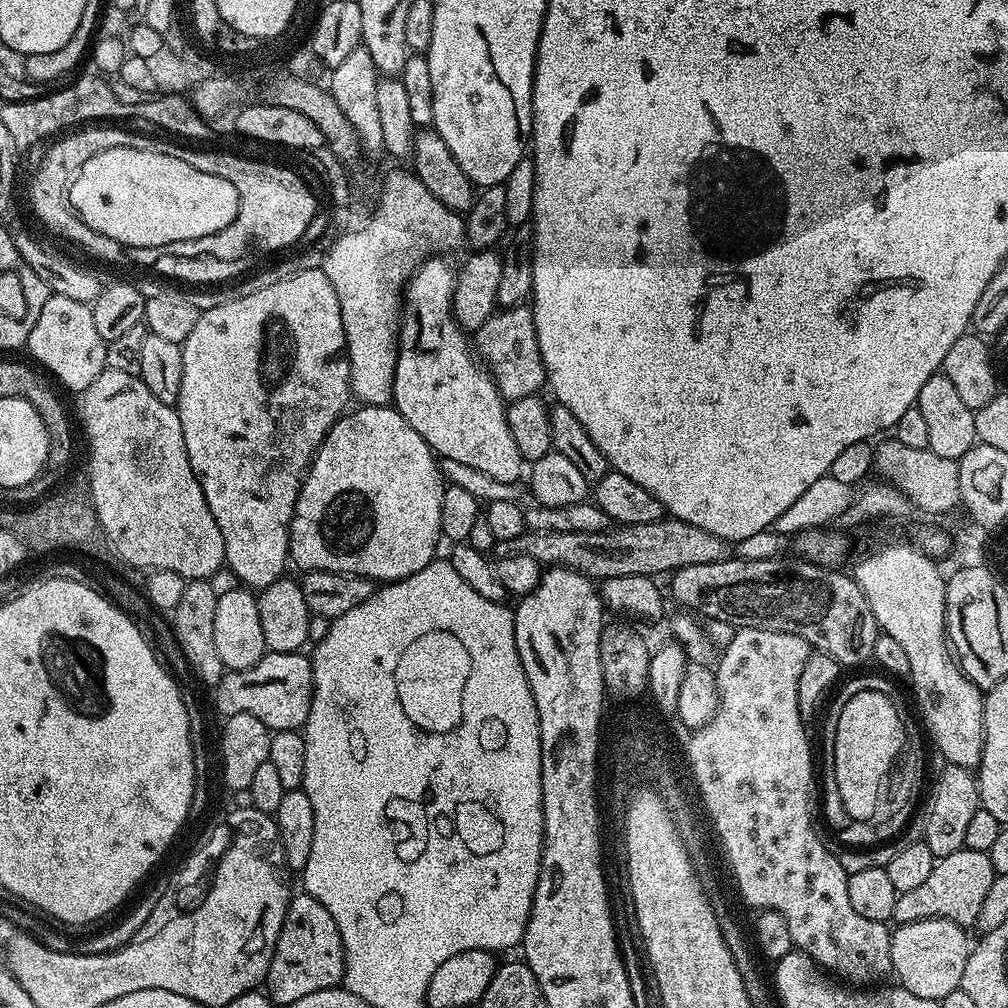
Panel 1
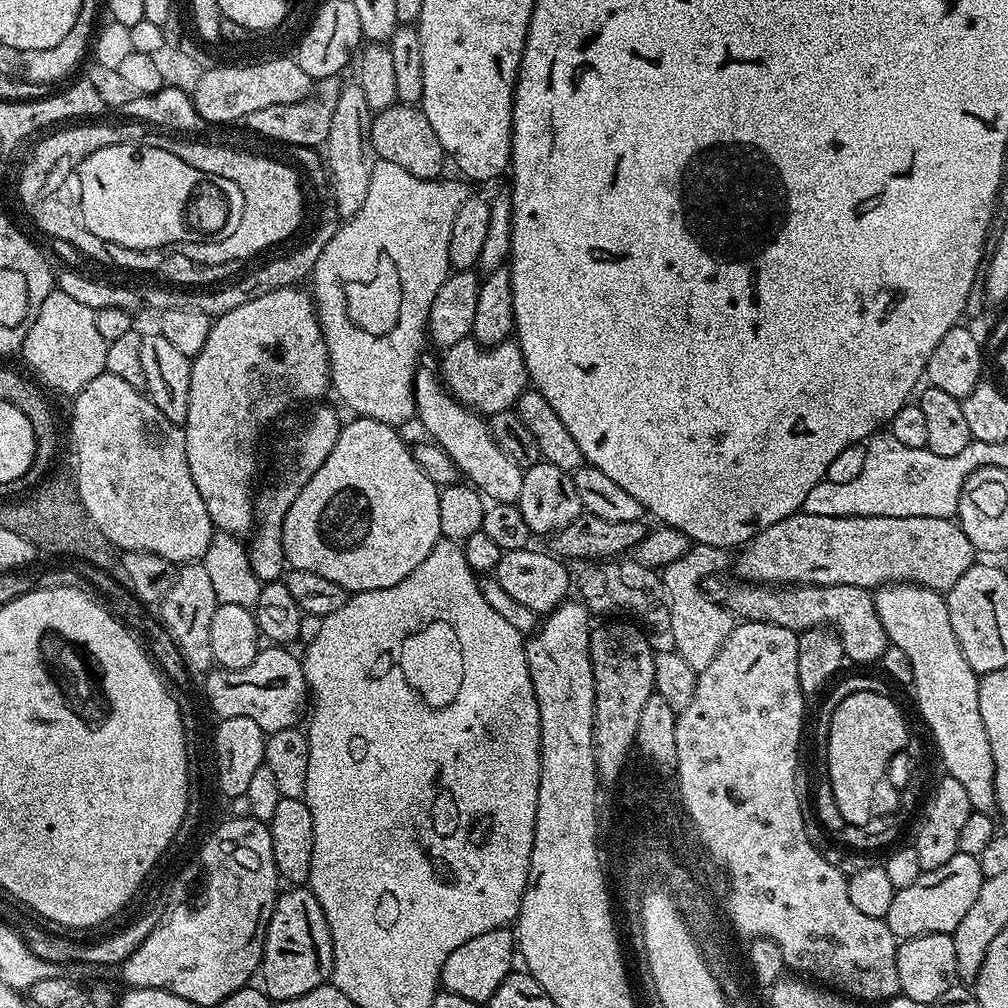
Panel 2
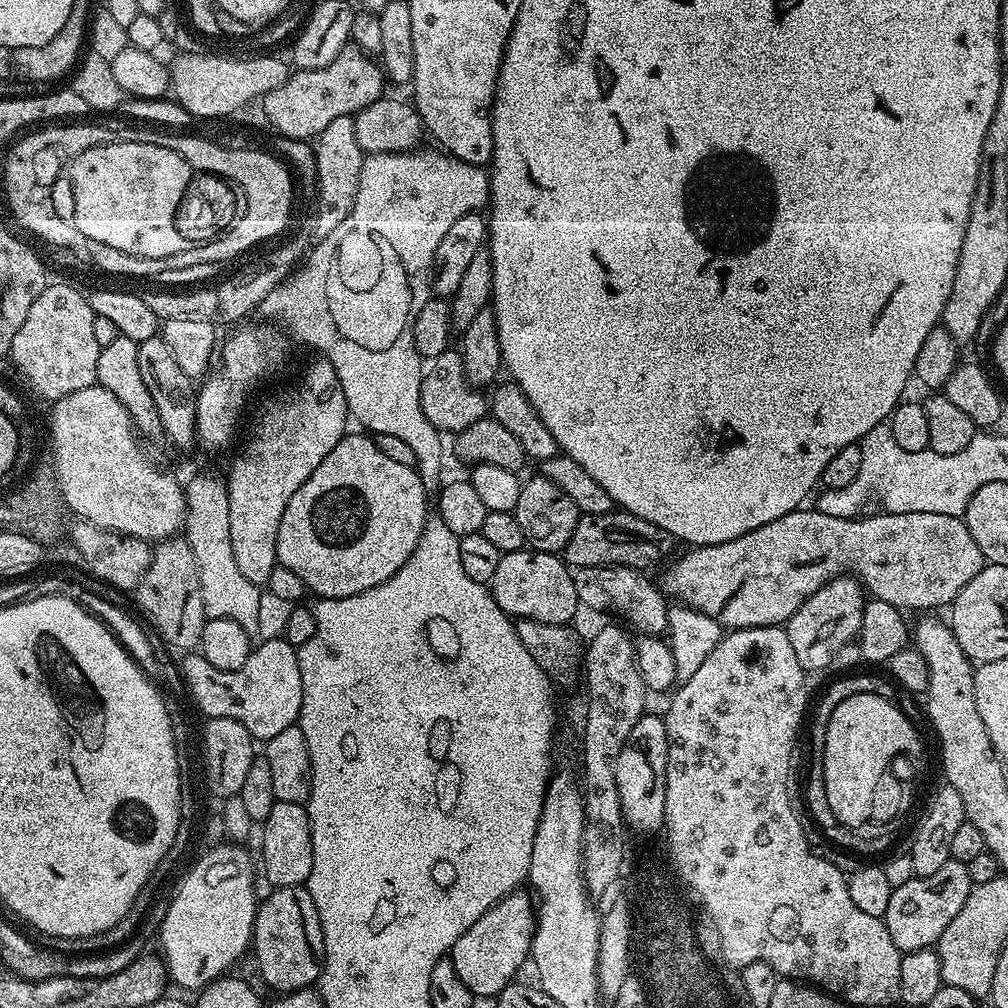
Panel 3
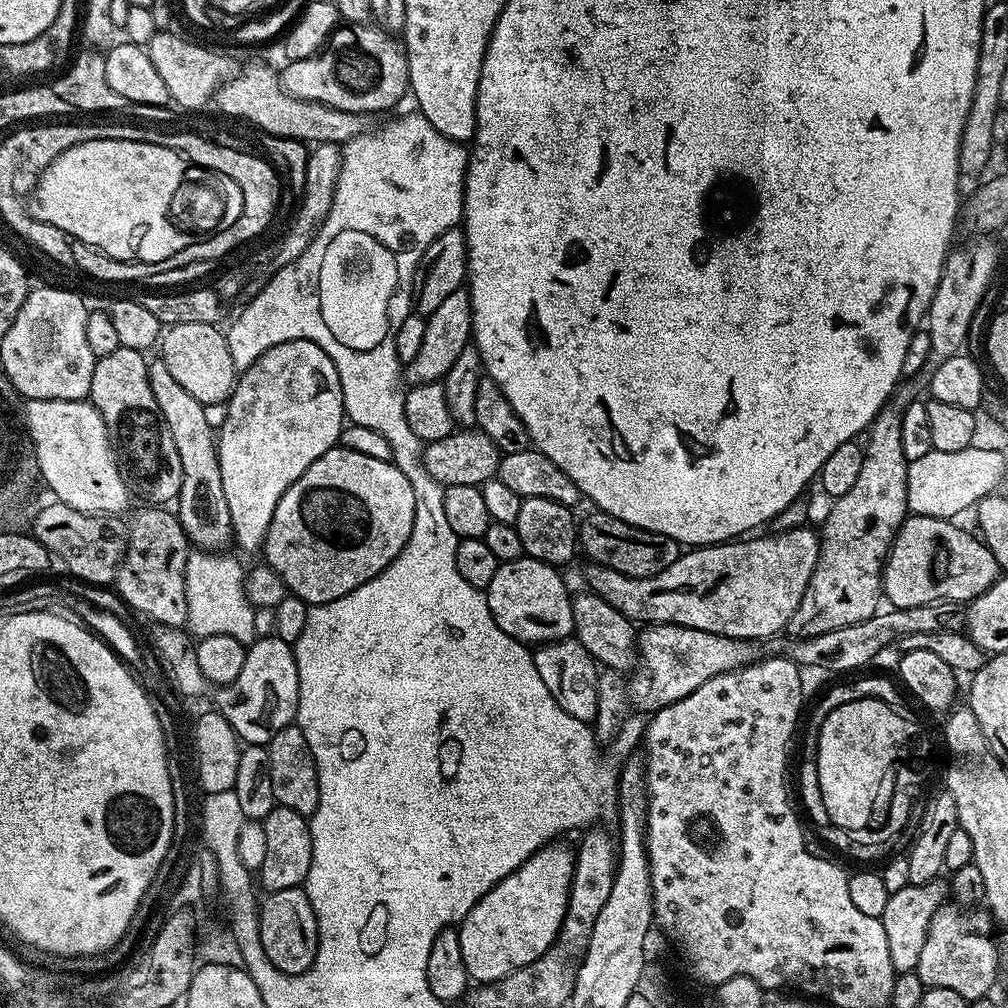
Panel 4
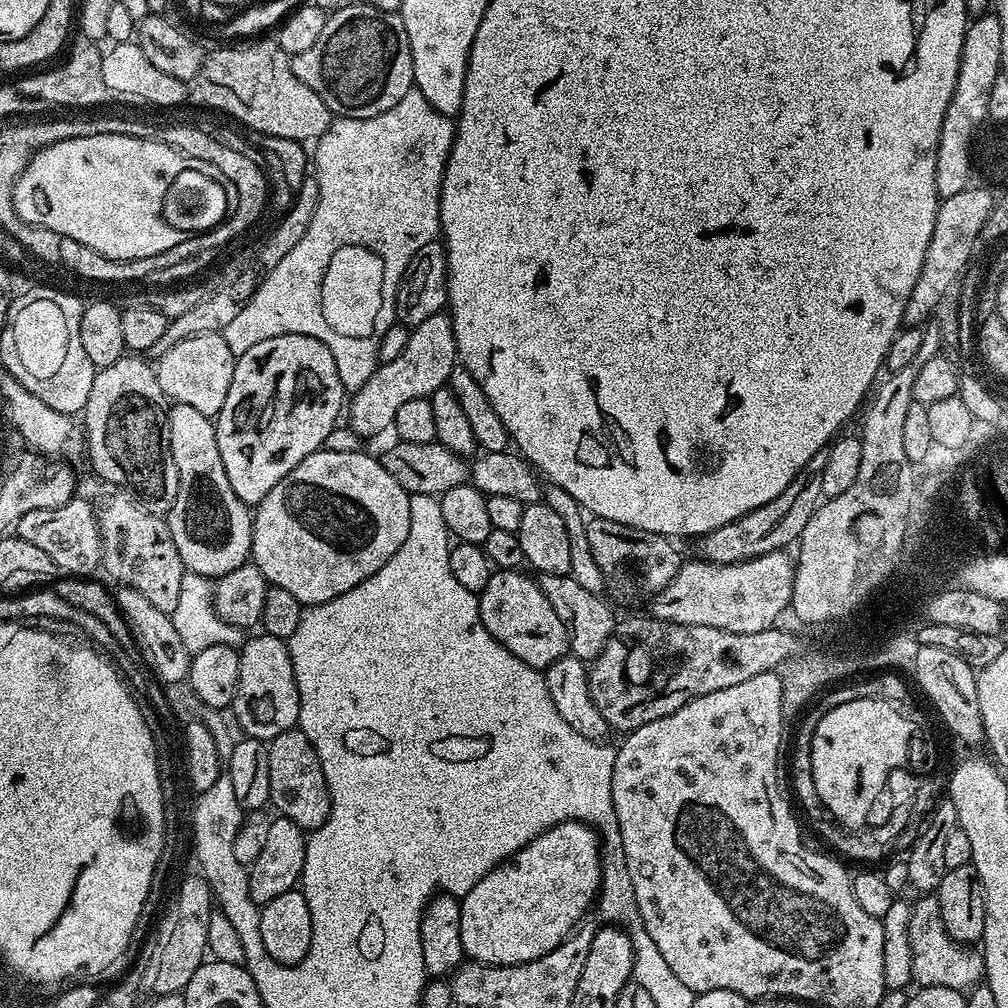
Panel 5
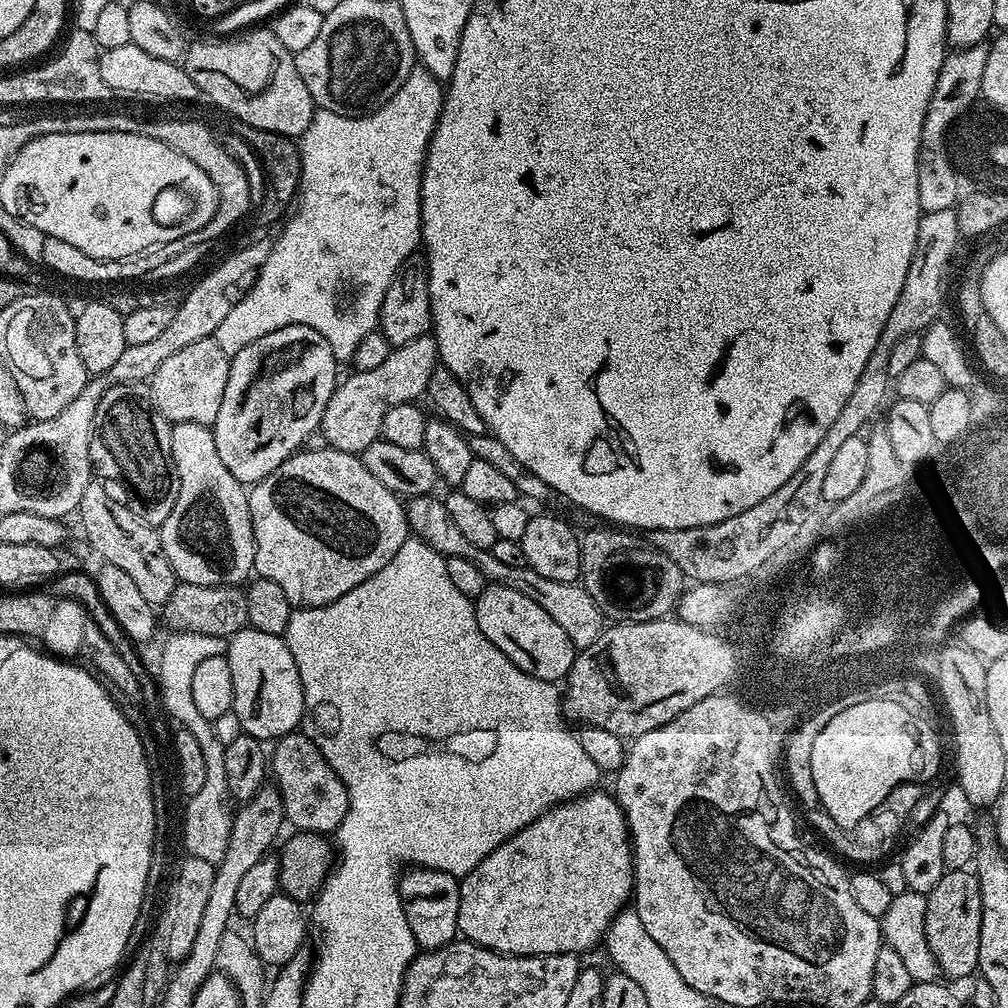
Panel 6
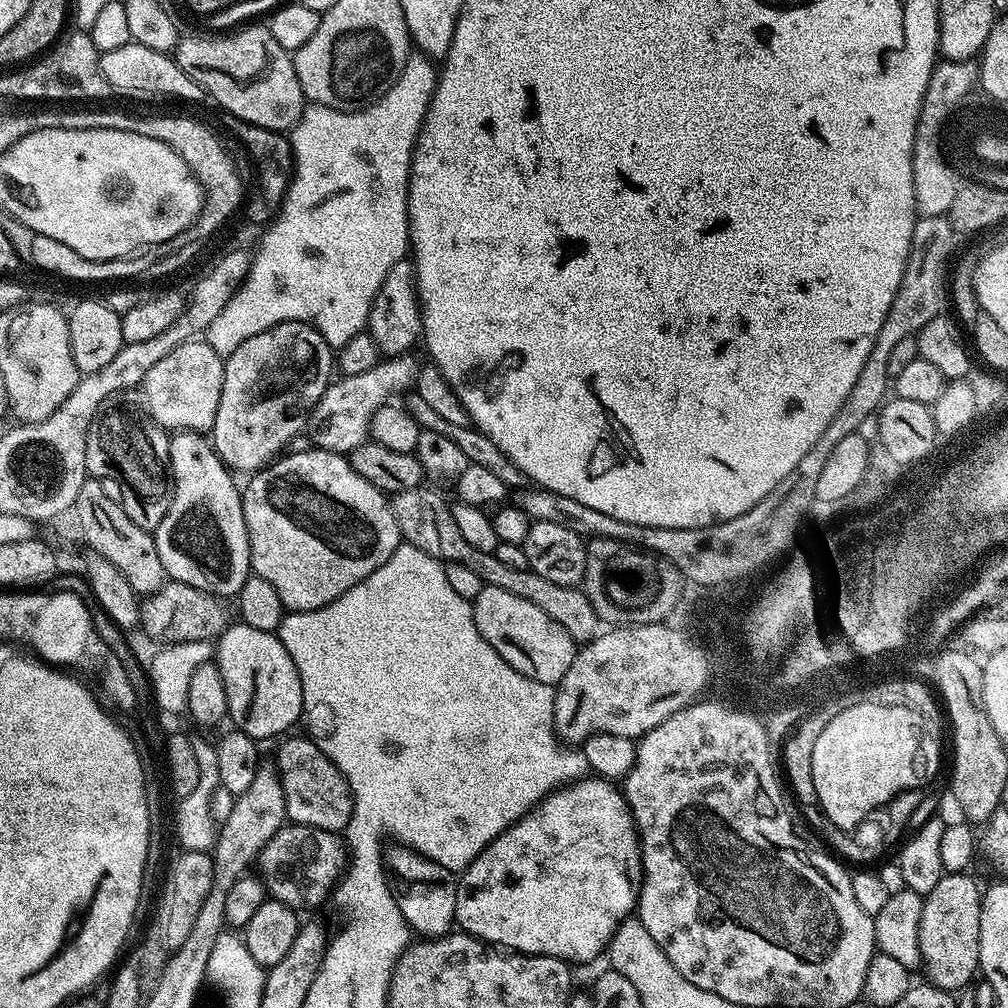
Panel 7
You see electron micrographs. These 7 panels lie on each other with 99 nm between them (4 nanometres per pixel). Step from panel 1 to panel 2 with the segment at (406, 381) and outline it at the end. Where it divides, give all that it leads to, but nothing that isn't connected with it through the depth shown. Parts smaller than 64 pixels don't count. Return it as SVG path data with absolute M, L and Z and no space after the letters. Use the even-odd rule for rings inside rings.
M417 367L416 381L412 387L416 403L415 419L425 428L432 443L438 445L456 463L461 477L471 484L477 492L489 501L497 504L517 503L522 494L524 469L517 466L514 458L502 452L498 442L488 429L488 421L480 413L472 411L464 404L459 404L445 390L444 381L435 367Z

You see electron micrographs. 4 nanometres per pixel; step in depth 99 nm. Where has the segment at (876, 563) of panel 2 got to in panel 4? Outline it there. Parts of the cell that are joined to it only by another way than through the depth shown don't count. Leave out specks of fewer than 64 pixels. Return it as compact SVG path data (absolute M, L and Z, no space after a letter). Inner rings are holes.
M912 514L900 525L884 558L882 571L882 596L892 608L943 601L968 604L999 579L997 559L989 548L977 535L972 536L955 524L952 520ZM808 527L776 530L773 536L756 534L751 538L737 538L722 544L696 546L681 551L678 559L670 562L666 570L653 576L627 576L595 562L587 565L589 568L584 576L591 591L633 622L644 620L654 624L681 624L684 628L706 630L710 634L761 642L767 636L780 631L783 633L787 629L790 618L794 618L794 610L798 610L802 602L802 594L806 594L806 586L820 557L821 541L817 529L815 532Z

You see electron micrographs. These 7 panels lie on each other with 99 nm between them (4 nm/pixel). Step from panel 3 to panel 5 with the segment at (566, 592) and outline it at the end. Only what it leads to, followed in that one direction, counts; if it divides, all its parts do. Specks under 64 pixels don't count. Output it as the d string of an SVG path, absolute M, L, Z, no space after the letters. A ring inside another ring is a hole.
M524 570L493 571L490 582L479 592L482 626L490 630L492 639L506 646L508 655L522 658L534 670L549 668L555 660L569 655L568 631L562 626L554 606L550 606L539 583L531 580Z

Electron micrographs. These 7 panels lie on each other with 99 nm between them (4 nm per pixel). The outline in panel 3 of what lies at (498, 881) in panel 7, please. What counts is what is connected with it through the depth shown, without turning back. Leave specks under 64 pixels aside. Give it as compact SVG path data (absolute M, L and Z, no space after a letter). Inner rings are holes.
M517 890L503 896L458 942L454 942L450 959L458 978L466 982L473 997L489 996L495 998L507 984L517 979L516 971L529 959L532 950L532 935L536 929L534 900L527 891Z

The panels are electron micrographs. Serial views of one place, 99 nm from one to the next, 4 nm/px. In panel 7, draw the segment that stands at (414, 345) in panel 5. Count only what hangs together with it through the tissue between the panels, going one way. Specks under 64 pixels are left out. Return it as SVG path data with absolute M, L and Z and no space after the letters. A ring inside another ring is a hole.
M405 354L384 358L376 367L366 370L366 374L354 374L336 381L320 392L320 400L313 406L310 413L310 432L315 447L327 452L347 454L356 449L359 444L369 439L368 426L374 416L374 410L389 403L395 392L407 393L413 387L416 379L418 360L415 355Z

